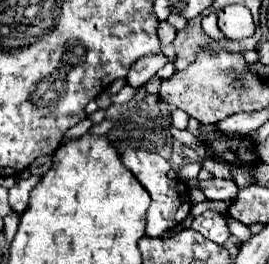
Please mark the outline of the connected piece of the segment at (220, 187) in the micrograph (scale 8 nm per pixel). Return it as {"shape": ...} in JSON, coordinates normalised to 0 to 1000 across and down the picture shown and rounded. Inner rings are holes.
{"shape":[[[732,674],[706,678],[699,712],[747,712],[781,758],[862,758],[885,735],[885,705],[862,682],[825,682],[825,674],[773,674],[743,686]]]}

